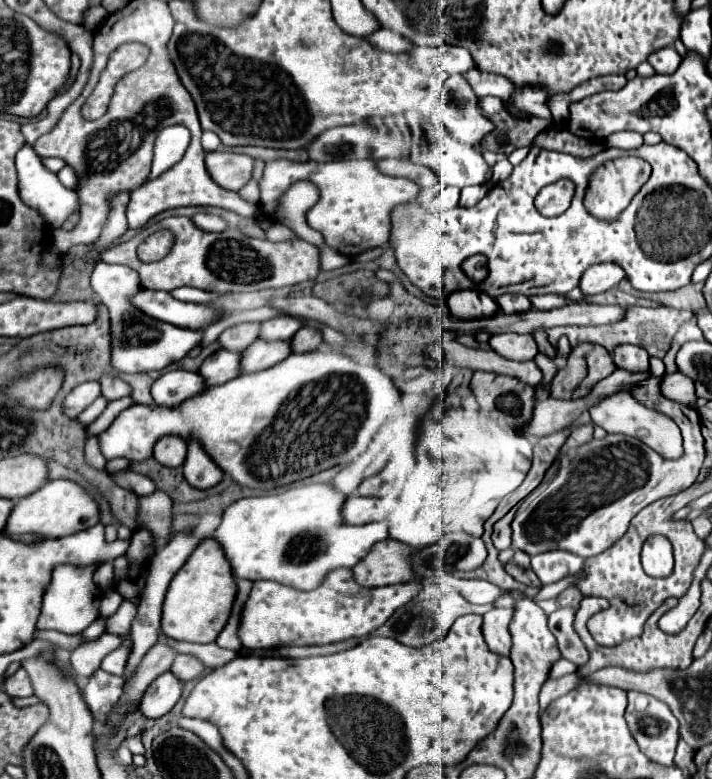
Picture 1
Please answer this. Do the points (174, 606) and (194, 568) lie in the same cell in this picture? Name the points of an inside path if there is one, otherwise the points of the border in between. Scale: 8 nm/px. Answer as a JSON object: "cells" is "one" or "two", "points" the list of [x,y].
{"cells":"one","points":[[181,586]]}

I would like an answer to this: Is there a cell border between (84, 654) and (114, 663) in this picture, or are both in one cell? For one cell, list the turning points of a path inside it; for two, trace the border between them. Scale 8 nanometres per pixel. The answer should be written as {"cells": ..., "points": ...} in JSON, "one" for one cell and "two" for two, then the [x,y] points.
{"cells":"two","points":[[100,668],[105,655],[120,647],[127,637]]}

